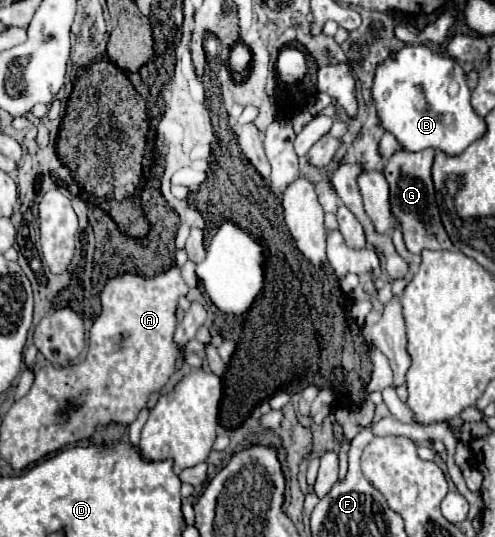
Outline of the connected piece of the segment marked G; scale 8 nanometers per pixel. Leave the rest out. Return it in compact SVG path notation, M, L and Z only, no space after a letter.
M398 150L392 158L388 158L384 166L384 176L390 184L390 212L394 216L394 222L400 224L404 244L412 254L420 254L422 250L454 248L442 226L440 210L436 206L436 194L430 174L432 160L434 160L434 150L422 150L418 154L406 154L406 150Z

